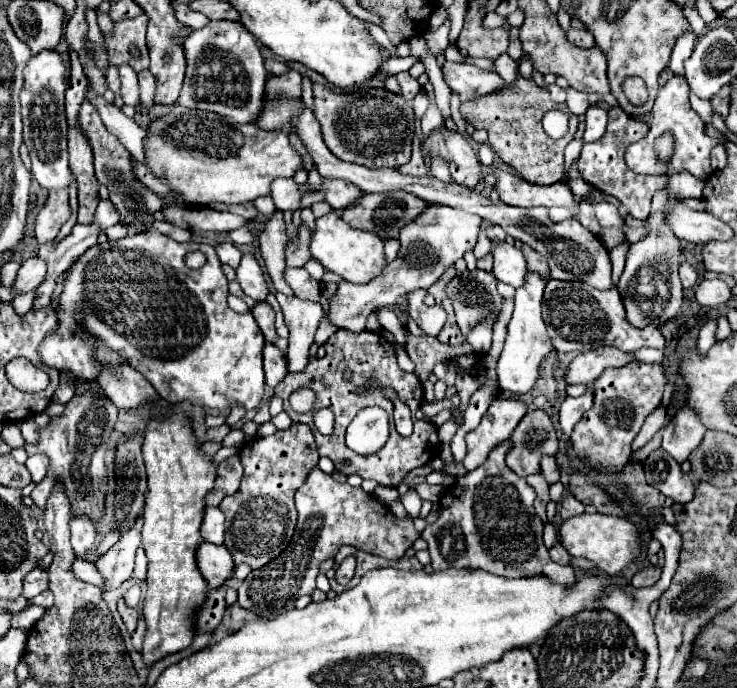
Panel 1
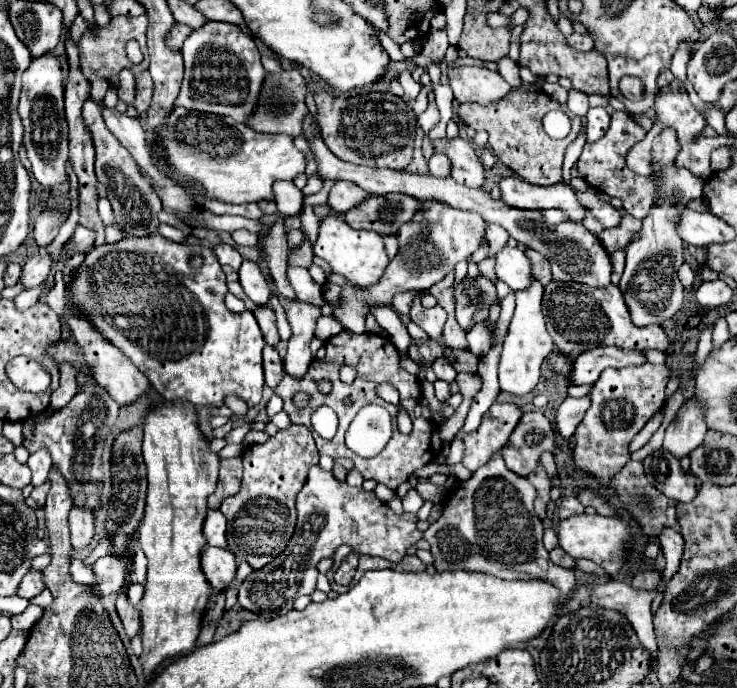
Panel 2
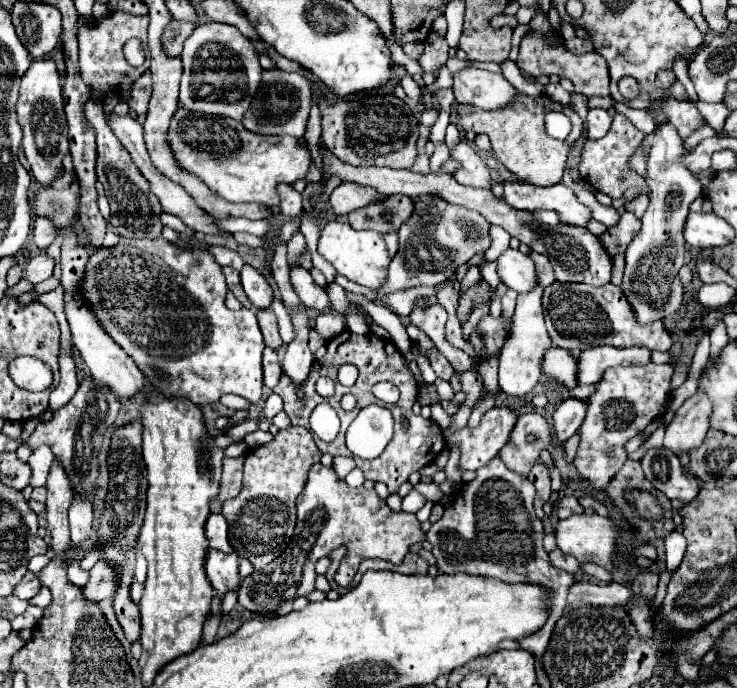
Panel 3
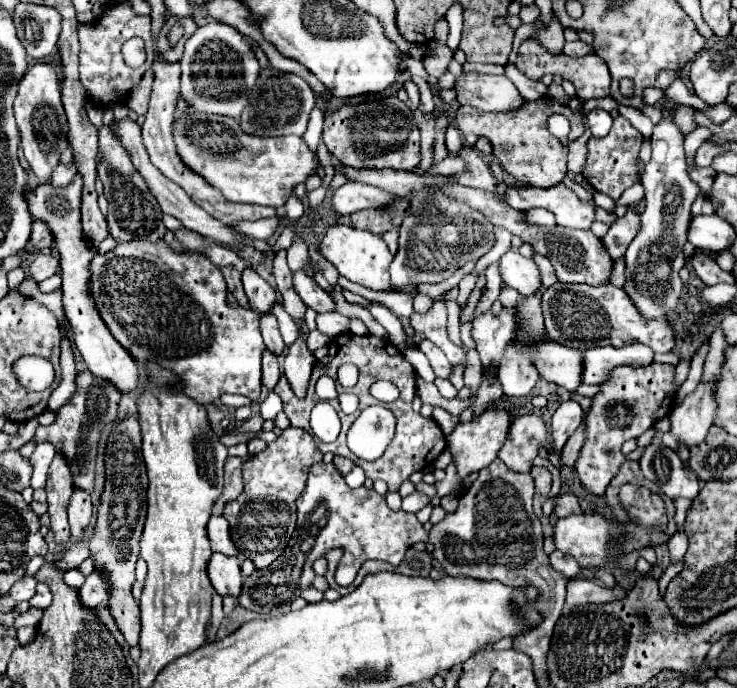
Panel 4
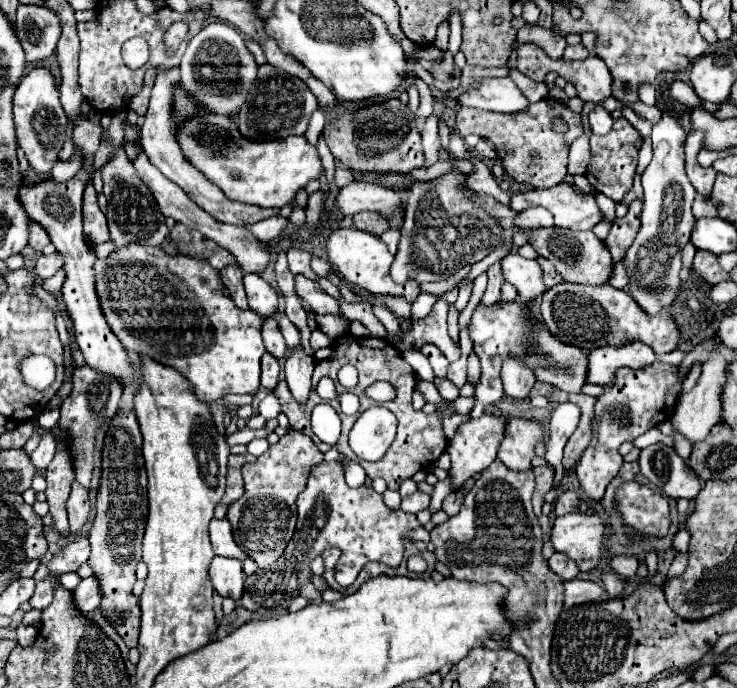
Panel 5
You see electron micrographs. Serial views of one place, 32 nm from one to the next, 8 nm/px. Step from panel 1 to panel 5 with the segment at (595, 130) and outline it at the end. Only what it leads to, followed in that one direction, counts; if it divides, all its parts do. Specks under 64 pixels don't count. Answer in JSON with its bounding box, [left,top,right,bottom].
[590,106,612,134]

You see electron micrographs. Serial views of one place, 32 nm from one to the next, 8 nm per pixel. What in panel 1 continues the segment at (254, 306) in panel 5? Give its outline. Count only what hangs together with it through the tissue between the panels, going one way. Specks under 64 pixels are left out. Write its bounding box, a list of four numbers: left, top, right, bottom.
[236,254,268,302]

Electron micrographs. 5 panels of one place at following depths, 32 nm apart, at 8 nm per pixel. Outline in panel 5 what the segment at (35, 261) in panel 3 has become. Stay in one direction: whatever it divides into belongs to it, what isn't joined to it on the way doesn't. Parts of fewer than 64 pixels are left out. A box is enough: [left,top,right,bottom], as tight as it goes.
[34,252,64,280]

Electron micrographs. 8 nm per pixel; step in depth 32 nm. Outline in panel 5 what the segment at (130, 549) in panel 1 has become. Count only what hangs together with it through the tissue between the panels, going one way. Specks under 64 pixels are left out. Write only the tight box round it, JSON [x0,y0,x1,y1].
[72,576,100,616]

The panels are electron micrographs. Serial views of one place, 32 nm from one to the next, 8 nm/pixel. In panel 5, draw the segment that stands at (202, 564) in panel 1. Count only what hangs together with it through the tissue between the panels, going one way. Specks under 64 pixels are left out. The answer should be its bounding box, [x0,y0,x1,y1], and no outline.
[210,556,246,602]

